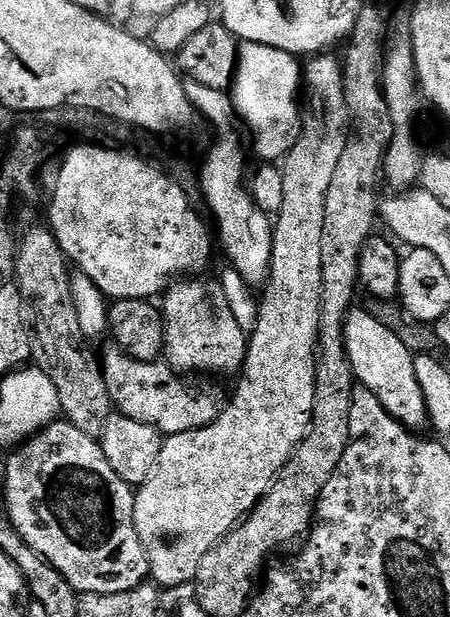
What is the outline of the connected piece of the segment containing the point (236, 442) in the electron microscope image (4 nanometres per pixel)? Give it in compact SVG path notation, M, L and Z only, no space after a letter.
M324 53L312 58L303 69L303 81L306 94L309 93L309 105L313 109L308 110L307 116L302 122L302 127L293 142L292 148L286 153L281 165L281 190L283 191L283 203L281 210L275 214L273 227L273 250L271 251L271 263L269 264L269 280L264 286L263 296L259 301L257 311L257 326L248 334L249 350L245 356L245 366L242 367L237 381L237 394L233 402L226 404L215 420L202 429L192 429L166 436L161 442L157 466L144 485L136 490L133 498L133 522L135 531L139 535L139 543L143 543L143 551L147 555L149 564L149 577L158 586L166 590L173 589L176 585L185 585L194 580L199 571L199 563L203 563L203 555L211 551L213 545L222 541L231 530L236 529L239 522L248 517L256 507L257 502L269 492L273 482L281 473L281 468L293 457L293 452L301 445L303 438L309 433L309 424L313 422L313 408L315 407L315 367L317 366L317 336L319 335L319 319L321 318L321 288L323 287L323 219L325 218L325 204L327 203L327 187L331 187L332 176L343 153L343 142L346 138L347 105L344 95L344 66L342 62L332 54Z

